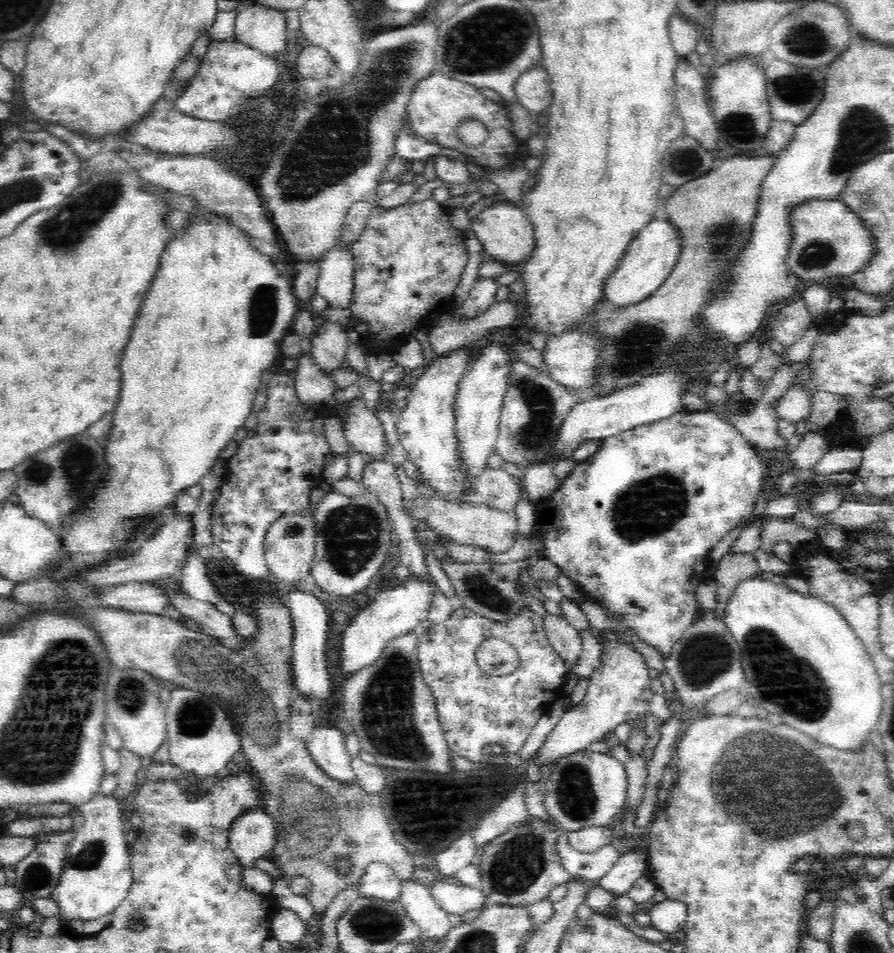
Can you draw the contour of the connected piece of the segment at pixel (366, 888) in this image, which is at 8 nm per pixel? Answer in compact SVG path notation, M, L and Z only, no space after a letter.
M372 862L357 888L361 898L377 898L382 902L399 902L402 894L402 881L399 876L383 862Z

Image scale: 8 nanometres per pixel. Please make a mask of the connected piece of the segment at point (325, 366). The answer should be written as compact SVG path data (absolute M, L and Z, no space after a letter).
M326 321L318 325L311 340L310 356L328 377L345 361L349 340L346 326L338 322Z

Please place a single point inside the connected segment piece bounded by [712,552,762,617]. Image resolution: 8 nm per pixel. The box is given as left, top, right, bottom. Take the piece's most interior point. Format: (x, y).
(734, 568)

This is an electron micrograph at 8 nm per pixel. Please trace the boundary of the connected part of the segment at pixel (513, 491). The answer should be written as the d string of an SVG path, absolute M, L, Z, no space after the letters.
M486 467L478 476L472 502L488 504L490 508L508 512L514 510L519 502L519 489L514 476L503 468Z

